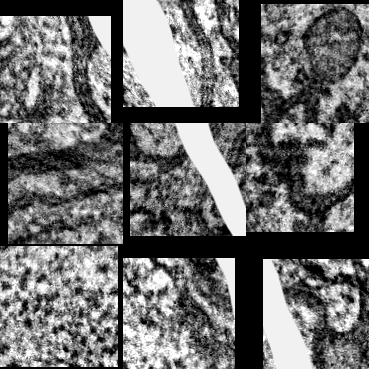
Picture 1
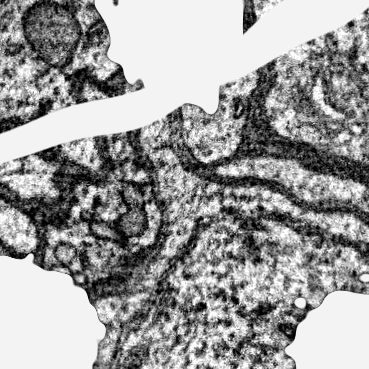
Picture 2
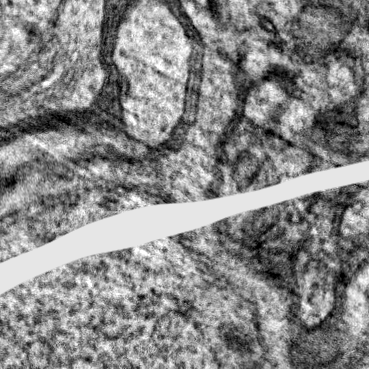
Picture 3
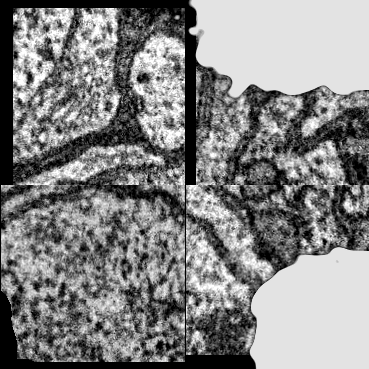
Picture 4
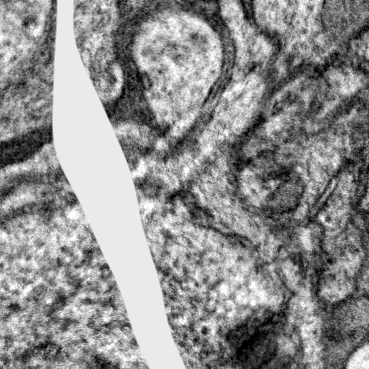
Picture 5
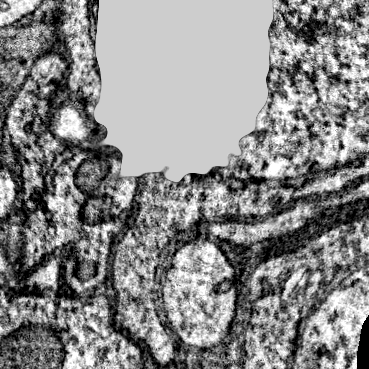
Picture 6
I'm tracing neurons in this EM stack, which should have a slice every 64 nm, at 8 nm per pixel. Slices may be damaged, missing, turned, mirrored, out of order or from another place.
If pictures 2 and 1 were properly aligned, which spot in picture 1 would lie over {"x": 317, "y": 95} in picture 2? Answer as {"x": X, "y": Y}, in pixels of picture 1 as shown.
{"x": 33, "y": 100}

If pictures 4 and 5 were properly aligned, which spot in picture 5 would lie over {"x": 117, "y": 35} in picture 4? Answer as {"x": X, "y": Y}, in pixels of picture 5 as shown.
{"x": 114, "y": 3}

